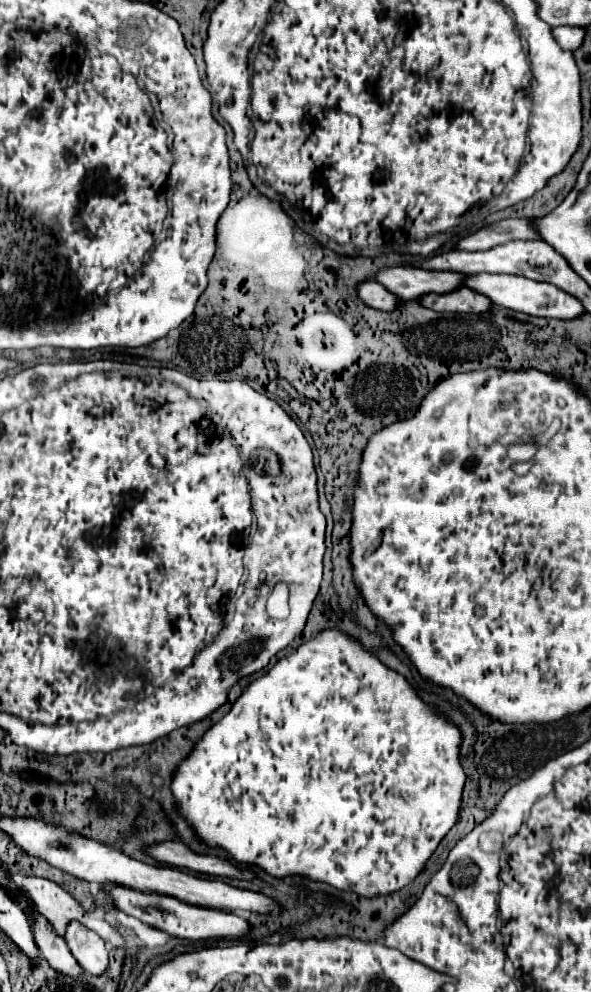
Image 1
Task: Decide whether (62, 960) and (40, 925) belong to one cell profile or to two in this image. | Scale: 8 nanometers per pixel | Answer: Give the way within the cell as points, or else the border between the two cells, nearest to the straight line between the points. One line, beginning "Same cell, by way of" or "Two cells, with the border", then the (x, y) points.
Same cell, by way of (59, 960)

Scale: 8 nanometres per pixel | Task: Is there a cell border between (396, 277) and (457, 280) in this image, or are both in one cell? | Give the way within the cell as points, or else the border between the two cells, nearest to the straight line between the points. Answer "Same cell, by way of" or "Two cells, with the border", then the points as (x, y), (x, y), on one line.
Same cell, by way of (426, 284)

